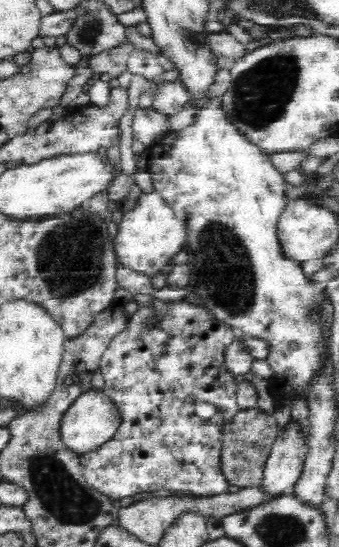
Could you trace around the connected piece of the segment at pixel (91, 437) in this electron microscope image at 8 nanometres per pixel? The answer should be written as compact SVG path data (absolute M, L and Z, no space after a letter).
M89 389L75 398L73 404L62 414L59 436L67 450L80 455L107 442L113 436L119 423L118 408L105 395L103 389Z

